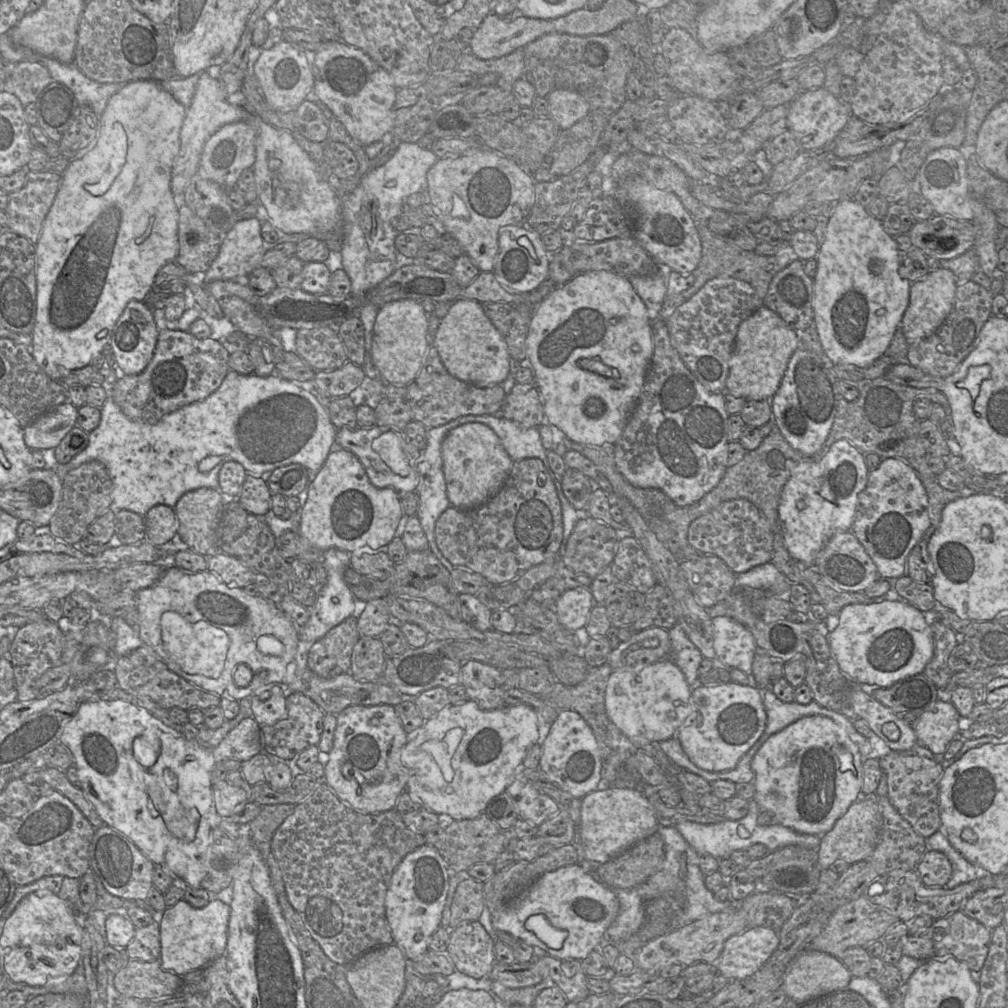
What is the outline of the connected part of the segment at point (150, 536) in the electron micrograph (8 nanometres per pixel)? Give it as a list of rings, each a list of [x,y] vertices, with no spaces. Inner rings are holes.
[[[159,504],[145,515],[146,540],[155,546],[170,542],[178,534],[178,518],[174,508]]]

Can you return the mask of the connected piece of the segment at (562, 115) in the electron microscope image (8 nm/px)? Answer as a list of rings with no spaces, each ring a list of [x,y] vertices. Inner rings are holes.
[[[556,89],[546,98],[549,116],[561,130],[569,129],[590,112],[587,100],[575,90]]]

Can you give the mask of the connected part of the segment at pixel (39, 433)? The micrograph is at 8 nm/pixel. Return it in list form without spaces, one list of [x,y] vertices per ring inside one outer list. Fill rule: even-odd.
[[[71,402],[49,410],[23,428],[23,439],[30,450],[55,449],[77,425],[78,408]]]

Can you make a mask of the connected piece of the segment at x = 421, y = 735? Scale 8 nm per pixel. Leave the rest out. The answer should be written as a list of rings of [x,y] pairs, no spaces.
[[[473,700],[446,706],[426,720],[415,732],[415,737],[401,749],[401,762],[409,769],[406,790],[437,815],[448,814],[454,820],[476,818],[493,797],[505,792],[523,767],[527,752],[538,741],[537,719],[536,711],[523,704],[505,705],[490,711],[481,710]]]

